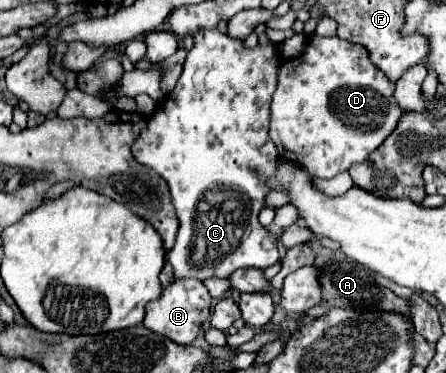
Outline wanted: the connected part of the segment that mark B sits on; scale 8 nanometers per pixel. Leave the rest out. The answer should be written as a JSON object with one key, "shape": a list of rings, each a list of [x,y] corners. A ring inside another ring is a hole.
{"shape":[[[194,278],[174,280],[168,288],[162,290],[162,296],[156,302],[150,302],[146,306],[144,326],[154,330],[156,334],[170,338],[176,344],[192,344],[196,340],[196,336],[200,334],[200,326],[210,316],[210,304],[212,304],[212,298],[202,282],[198,282]]]}

